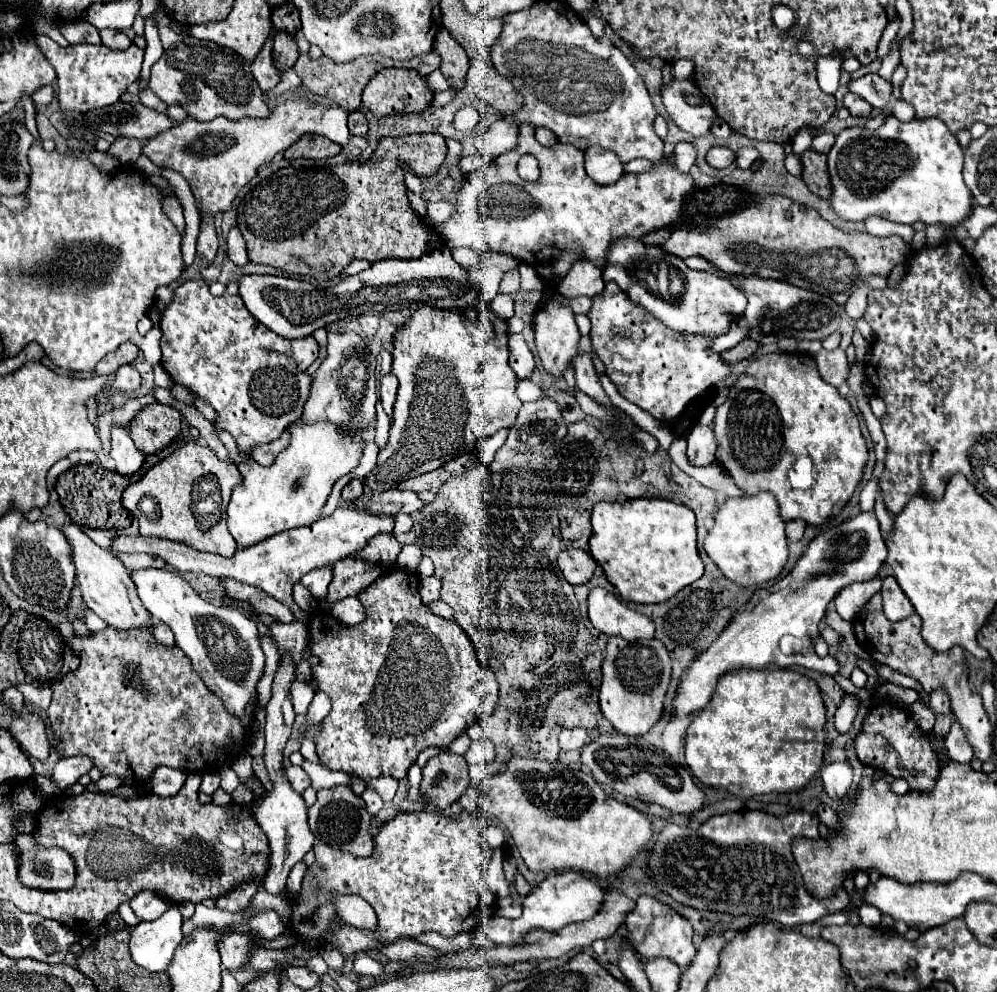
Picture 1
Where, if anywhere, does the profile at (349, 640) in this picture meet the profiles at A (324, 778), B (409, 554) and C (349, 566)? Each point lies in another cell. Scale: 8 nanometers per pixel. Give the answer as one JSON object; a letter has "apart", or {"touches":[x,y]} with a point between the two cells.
{"A":{"touches":[334,769]},"B":{"touches":[404,569]},"C":{"touches":[370,583]}}

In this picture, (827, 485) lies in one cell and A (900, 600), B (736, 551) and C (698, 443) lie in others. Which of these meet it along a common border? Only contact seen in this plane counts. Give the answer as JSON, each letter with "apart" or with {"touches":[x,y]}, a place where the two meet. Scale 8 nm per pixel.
{"A":"apart","B":{"touches":[775,501]},"C":{"touches":[716,444]}}

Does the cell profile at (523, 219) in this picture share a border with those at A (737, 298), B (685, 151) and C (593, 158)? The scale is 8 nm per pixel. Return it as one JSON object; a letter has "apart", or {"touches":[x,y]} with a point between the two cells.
{"A":{"touches":[611,240]},"B":{"touches":[677,167]},"C":{"touches":[592,179]}}

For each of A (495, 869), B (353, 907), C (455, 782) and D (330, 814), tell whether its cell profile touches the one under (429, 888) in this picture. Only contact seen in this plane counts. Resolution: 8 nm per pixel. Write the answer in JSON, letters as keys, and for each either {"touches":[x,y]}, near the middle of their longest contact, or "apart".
{"A":{"touches":[487,868]},"B":{"touches":[343,920]},"C":{"touches":[438,811]},"D":{"touches":[346,851]}}

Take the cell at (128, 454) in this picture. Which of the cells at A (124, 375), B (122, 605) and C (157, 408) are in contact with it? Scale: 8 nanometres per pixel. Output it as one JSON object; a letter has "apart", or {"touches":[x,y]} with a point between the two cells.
{"A":"apart","B":"apart","C":{"touches":[134,442]}}

